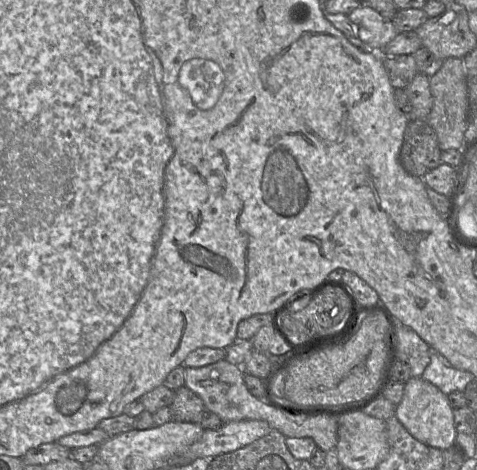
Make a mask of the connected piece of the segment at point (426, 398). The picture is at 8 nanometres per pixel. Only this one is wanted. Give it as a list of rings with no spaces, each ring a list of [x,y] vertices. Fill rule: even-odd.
[[[412,377],[405,383],[404,395],[396,406],[395,415],[404,428],[421,443],[440,450],[455,445],[457,431],[454,426],[453,408],[448,397],[422,377]]]

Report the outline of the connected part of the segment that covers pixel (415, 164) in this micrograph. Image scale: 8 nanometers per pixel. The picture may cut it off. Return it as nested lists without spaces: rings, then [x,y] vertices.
[[[410,119],[399,153],[399,162],[404,170],[422,178],[442,163],[441,153],[437,134],[426,119]]]

